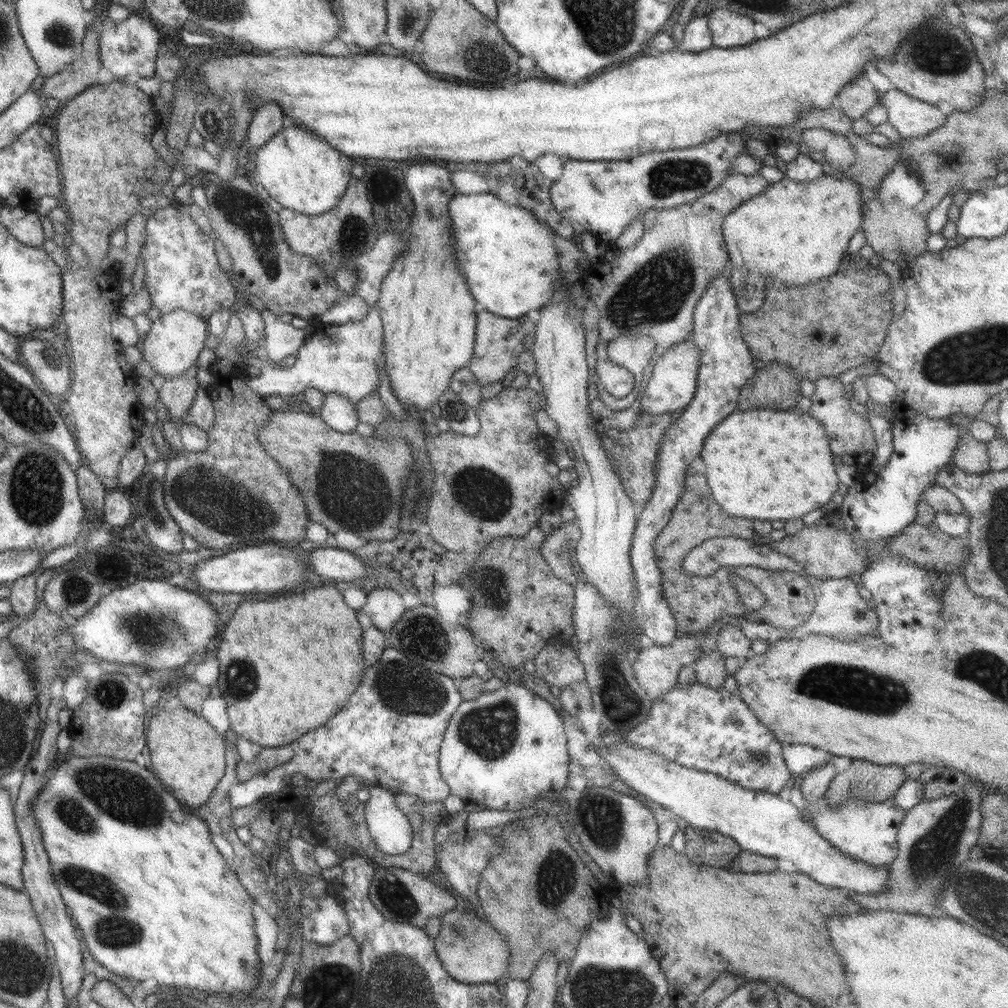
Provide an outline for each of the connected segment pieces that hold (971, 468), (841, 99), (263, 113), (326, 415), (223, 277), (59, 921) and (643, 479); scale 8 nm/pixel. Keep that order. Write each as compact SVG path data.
M963 433L956 442L951 463L967 474L979 474L990 471L986 443Z
M861 73L839 90L836 103L839 104L843 114L852 121L863 117L878 103L880 97L881 94L873 89L865 74Z
M274 104L260 105L252 114L250 128L244 144L248 146L248 152L253 156L255 151L271 139L282 128L284 114L281 109Z
M334 393L324 396L319 414L329 428L342 433L354 432L358 423L354 403Z
M169 204L146 212L145 219L145 240L138 257L143 260L144 290L159 314L180 308L205 319L216 310L236 307L236 285L219 266L214 251L215 237L199 230L188 209Z
M55 721L45 723L43 732L41 732L39 746L37 746L37 753L31 756L24 766L23 780L21 780L21 784L17 788L17 796L13 800L12 808L16 830L24 851L24 864L21 870L23 892L30 898L30 903L39 921L42 934L53 948L62 994L66 1002L74 1006L83 978L83 964L81 963L83 962L81 959L83 954L81 954L80 950L82 939L77 938L80 932L77 932L78 928L75 921L69 916L69 910L64 905L58 886L55 885L55 879L51 876L51 868L49 868L49 860L47 860L48 856L43 850L43 844L41 844L41 832L39 832L37 821L33 818L33 812L31 812L31 807L33 807L33 803L37 799L38 792L41 792L42 786L46 782L45 772L55 765L55 755L57 753L55 739L63 725L61 722Z
M677 412L659 415L642 413L638 421L627 430L606 427L600 434L604 448L609 451L617 465L618 476L626 495L634 502L636 508L645 504L650 497L652 486L655 484L656 444L664 430L675 420Z

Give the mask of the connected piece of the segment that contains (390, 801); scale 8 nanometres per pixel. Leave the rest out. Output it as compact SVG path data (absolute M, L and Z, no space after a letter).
M379 787L368 788L369 799L364 803L364 816L368 834L376 848L387 855L399 855L407 852L412 840L412 827L407 816L401 814L395 806L395 793Z

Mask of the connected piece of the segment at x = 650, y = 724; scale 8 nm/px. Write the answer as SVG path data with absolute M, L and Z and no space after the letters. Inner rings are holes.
M677 682L676 685L667 694L664 694L664 697L661 700L652 701L649 712L643 719L643 722L639 722L639 724L631 727L631 730L628 730L624 734L623 738L614 735L603 735L602 749L612 745L615 741L625 741L631 743L632 745L653 751L654 753L660 754L663 756L663 758L666 758L671 762L676 762L681 766L686 766L687 768L693 770L717 774L717 776L720 776L729 782L735 783L736 785L742 786L744 789L758 790L777 795L784 792L783 786L785 786L785 782L789 780L790 772L788 771L785 761L783 760L780 749L780 742L774 737L772 732L769 732L769 729L764 724L759 724L759 720L757 720L755 714L751 712L751 709L739 697L725 691L723 686L719 688L709 688L699 684L698 682L688 684L688 686L681 686Z

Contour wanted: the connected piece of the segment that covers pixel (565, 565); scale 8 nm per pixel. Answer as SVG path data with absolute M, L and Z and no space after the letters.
M575 518L569 522L561 523L541 543L540 553L550 571L559 580L575 586L580 576L571 571L574 549L569 548L569 540L576 537L577 524Z

